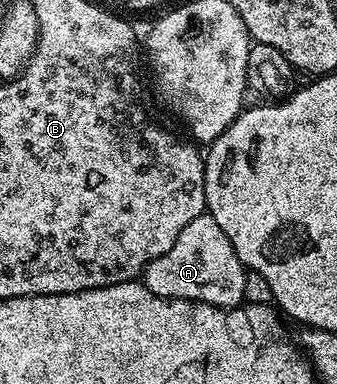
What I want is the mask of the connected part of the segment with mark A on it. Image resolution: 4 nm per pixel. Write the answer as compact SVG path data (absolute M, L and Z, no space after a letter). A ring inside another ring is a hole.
M204 212L192 219L192 223L188 223L188 227L180 231L180 235L176 235L176 243L172 243L172 248L167 253L148 262L142 270L140 280L148 287L148 291L152 291L152 295L232 309L243 304L247 272L232 243L228 243L228 235L220 231L216 219Z

